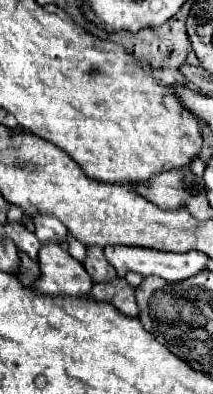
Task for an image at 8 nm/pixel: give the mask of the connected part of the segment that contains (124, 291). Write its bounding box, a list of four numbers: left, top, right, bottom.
[91,278,139,316]

